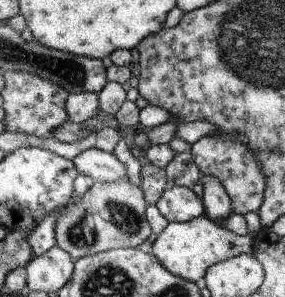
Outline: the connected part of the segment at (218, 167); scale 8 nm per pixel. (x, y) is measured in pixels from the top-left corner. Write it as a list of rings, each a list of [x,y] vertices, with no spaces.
[[[204,136],[192,144],[190,153],[201,175],[213,175],[220,180],[229,195],[233,212],[243,216],[258,212],[264,199],[266,178],[262,171],[262,162],[243,141],[221,140],[219,136]]]

